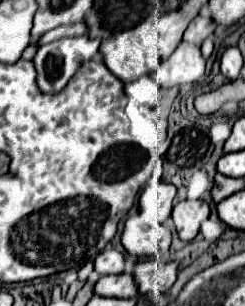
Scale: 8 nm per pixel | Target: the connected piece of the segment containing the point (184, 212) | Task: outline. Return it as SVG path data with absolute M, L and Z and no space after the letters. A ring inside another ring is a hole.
M179 201L173 207L173 221L181 241L193 241L201 223L211 215L211 207L205 201Z

